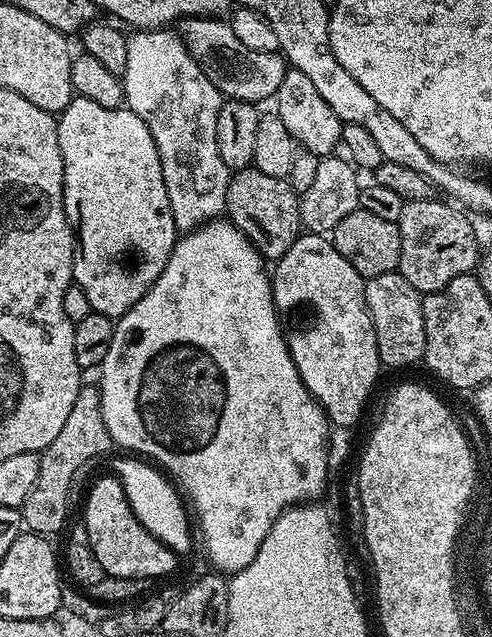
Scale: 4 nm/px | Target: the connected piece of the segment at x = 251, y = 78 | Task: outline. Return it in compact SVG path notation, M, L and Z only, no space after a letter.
M236 33L232 42L228 42L228 38L216 38L216 42L200 38L200 54L192 55L198 68L206 72L210 84L214 84L214 88L218 88L225 99L263 104L267 98L268 101L275 99L286 69L285 59L275 49L272 50L255 50L247 46L244 38Z

